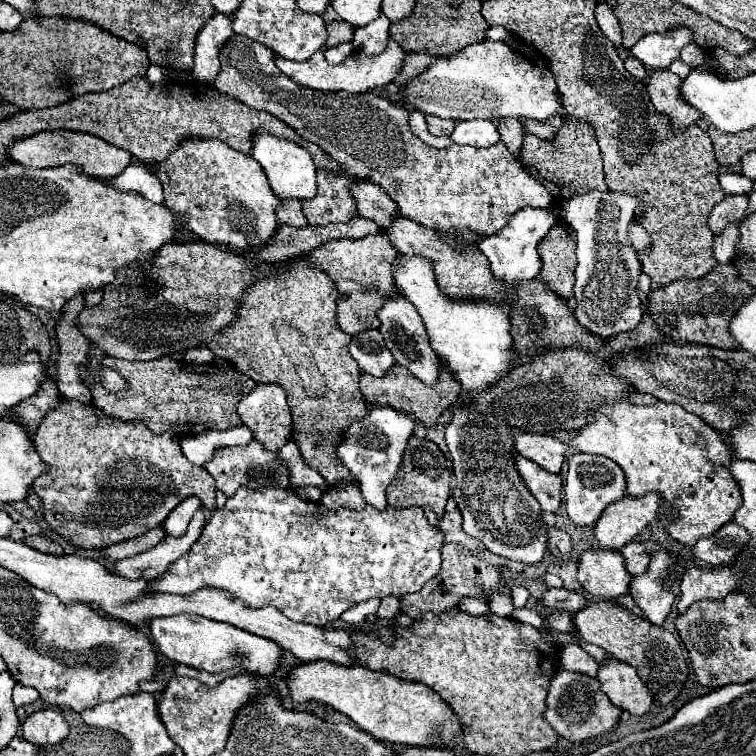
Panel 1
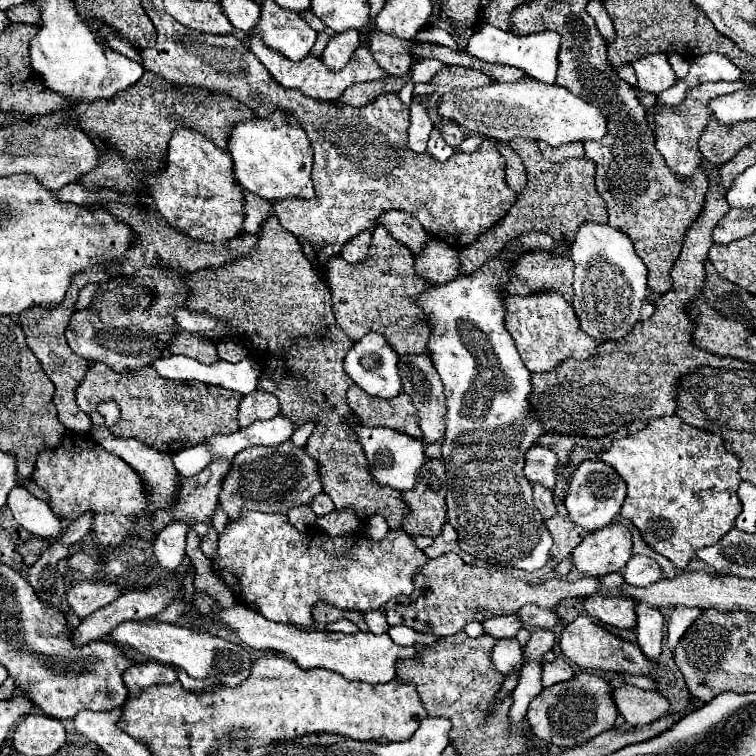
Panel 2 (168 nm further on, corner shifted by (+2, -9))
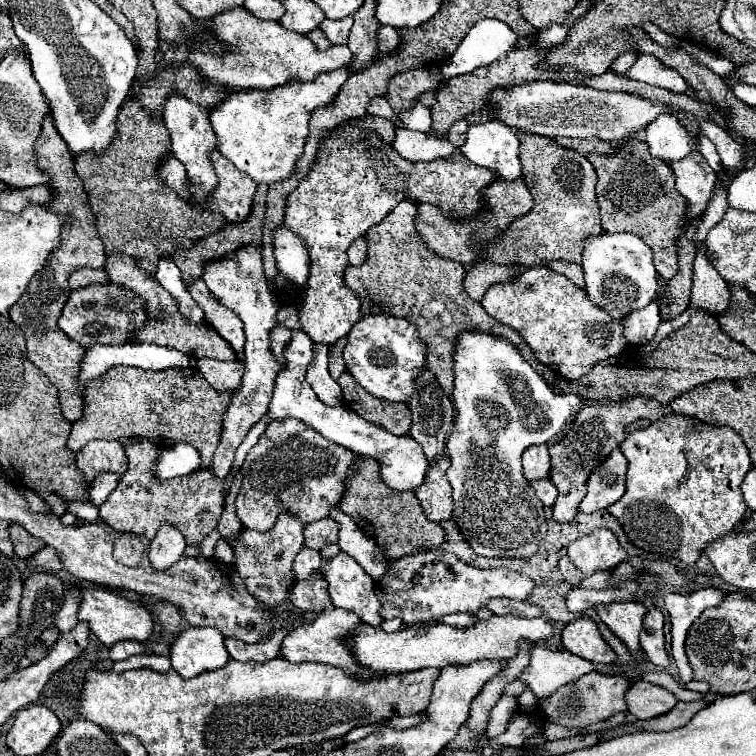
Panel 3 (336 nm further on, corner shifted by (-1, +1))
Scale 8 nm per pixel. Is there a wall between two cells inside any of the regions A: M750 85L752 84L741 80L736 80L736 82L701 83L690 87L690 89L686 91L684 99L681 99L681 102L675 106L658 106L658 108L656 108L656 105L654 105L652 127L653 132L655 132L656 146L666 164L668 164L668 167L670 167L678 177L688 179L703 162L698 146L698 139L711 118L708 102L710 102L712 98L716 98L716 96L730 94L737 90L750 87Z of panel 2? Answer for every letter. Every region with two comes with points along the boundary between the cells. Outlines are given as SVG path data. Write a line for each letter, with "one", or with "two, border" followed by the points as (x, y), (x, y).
A: one

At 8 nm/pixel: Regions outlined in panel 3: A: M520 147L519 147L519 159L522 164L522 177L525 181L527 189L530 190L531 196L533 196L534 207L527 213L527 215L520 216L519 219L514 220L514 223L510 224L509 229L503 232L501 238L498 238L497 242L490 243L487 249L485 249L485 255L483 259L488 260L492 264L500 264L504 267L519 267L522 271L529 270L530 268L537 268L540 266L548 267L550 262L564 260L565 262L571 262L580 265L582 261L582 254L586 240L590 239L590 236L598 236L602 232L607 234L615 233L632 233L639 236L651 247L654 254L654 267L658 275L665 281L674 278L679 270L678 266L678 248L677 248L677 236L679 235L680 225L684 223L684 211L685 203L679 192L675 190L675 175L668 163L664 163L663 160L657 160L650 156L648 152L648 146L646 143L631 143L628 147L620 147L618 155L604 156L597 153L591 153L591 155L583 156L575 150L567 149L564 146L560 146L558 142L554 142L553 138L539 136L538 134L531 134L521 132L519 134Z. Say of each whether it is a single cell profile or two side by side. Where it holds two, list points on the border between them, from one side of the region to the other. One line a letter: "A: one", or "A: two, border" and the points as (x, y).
A: two, border (587, 157), (586, 159), (595, 172), (596, 202), (599, 210), (600, 225), (604, 230)

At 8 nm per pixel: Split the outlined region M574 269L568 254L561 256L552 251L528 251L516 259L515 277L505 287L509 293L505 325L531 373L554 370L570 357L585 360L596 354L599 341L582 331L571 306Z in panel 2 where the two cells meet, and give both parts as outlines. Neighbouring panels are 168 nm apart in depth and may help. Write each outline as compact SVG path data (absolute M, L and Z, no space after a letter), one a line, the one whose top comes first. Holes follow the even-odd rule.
M528 251L516 259L514 275L512 281L505 287L509 295L528 296L529 294L539 294L539 292L556 291L571 303L573 298L573 273L575 265L570 260L569 255L557 255L552 251Z
M545 291L528 296L509 295L506 299L505 325L510 332L522 362L531 373L554 370L570 357L585 360L596 354L599 341L585 334L571 303L566 302L560 292Z

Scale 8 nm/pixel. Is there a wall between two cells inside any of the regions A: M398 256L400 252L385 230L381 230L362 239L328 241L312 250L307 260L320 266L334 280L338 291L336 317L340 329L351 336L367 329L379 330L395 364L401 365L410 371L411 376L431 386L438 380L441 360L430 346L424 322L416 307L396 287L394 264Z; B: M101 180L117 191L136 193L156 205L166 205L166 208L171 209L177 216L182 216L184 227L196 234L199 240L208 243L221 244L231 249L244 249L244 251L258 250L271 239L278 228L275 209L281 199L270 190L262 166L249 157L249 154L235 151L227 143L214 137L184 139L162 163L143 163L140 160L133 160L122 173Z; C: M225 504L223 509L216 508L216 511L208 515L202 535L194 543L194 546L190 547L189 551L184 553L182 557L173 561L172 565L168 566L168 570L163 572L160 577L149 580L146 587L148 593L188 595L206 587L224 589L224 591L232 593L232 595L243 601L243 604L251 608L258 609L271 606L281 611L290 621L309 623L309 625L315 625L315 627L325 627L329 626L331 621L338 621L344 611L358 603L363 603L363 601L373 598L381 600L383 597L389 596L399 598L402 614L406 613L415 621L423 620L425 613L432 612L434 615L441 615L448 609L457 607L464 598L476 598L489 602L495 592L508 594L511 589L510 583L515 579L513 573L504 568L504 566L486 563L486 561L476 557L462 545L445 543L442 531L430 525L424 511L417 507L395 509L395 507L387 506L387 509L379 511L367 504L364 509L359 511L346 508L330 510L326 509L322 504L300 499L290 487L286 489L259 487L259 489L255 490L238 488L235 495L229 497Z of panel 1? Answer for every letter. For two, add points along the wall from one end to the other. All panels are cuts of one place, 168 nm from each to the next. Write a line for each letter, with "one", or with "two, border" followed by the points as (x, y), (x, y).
A: two, border (401, 294), (389, 298), (377, 311), (376, 316), (380, 323), (379, 329)
B: two, border (132, 163), (140, 163), (155, 176), (161, 185), (163, 203)
C: two, border (445, 543), (440, 550), (441, 562), (437, 574), (415, 592), (403, 594), (399, 598)

